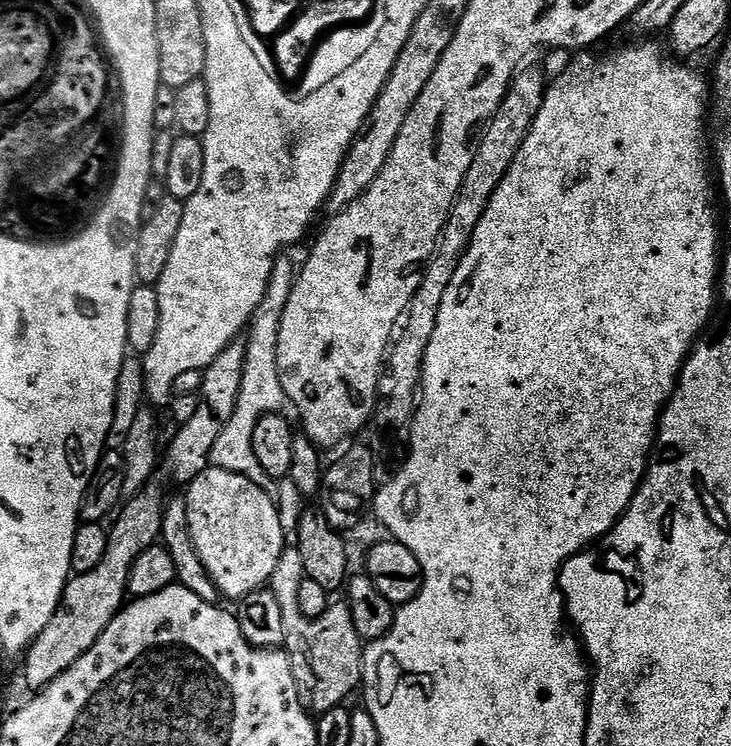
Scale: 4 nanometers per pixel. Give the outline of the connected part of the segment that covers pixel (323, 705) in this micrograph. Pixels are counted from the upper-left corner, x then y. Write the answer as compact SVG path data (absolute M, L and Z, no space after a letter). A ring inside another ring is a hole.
M280 560L278 566L274 566L274 574L270 581L270 587L274 598L278 598L278 607L282 609L282 626L284 627L283 647L288 656L292 659L292 673L294 682L300 691L300 701L303 702L309 713L319 714L328 712L331 708L341 707L344 699L352 691L359 689L362 684L362 673L364 670L364 650L358 630L354 630L354 618L350 614L347 603L329 603L328 609L321 616L313 620L307 618L298 610L298 586L302 579L302 572L299 567L293 566L288 569L289 561Z

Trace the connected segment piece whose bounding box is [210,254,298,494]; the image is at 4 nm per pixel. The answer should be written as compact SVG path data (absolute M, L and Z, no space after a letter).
M288 254L281 255L272 271L272 281L268 284L266 298L258 306L246 332L246 366L242 370L242 390L238 390L238 406L234 406L234 418L230 418L222 434L218 434L218 442L214 442L210 461L211 467L244 476L254 482L254 486L269 494L275 493L277 481L268 476L266 470L258 466L258 458L254 458L254 426L258 426L263 416L277 415L283 409L280 407L286 404L282 378L278 374L278 334L282 314L296 285L297 275L298 264L295 264Z

